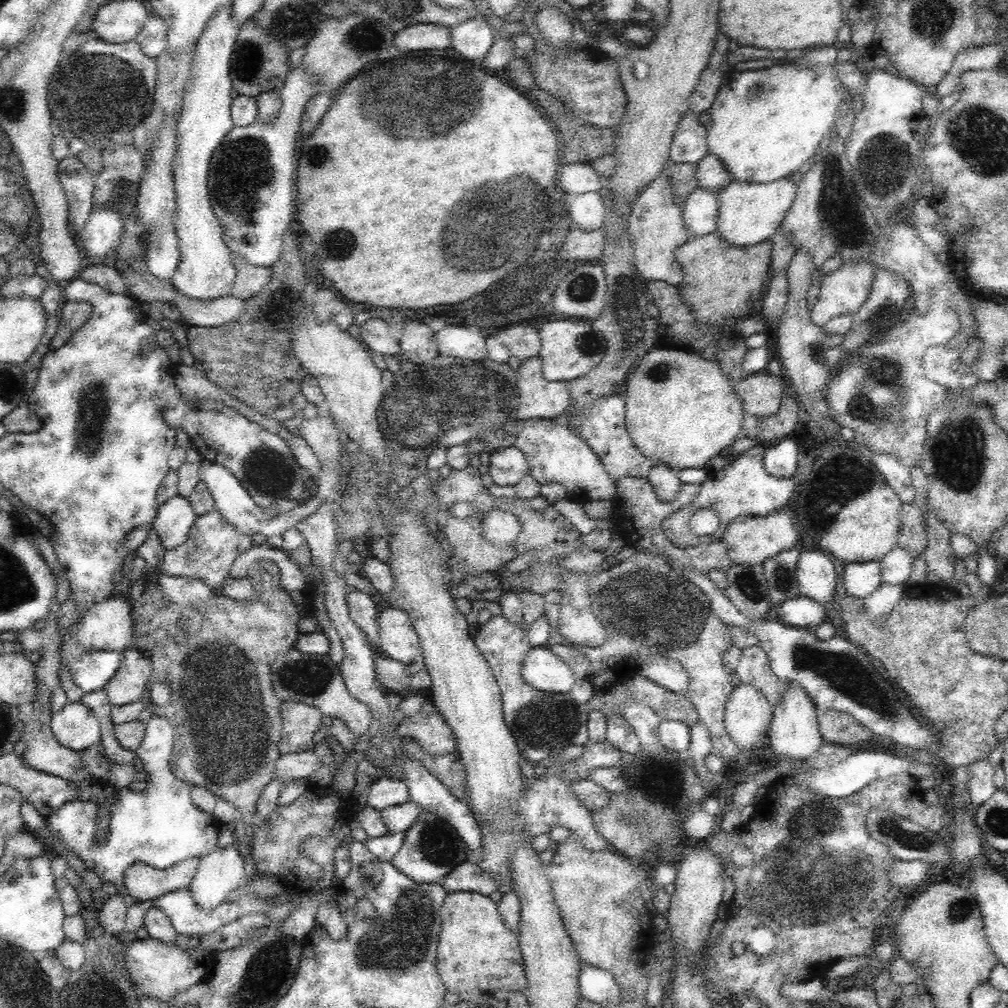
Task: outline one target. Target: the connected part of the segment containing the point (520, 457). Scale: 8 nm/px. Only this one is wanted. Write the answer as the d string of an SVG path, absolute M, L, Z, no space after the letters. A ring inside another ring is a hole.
M515 446L500 448L490 455L489 474L498 486L515 486L528 472L525 454Z

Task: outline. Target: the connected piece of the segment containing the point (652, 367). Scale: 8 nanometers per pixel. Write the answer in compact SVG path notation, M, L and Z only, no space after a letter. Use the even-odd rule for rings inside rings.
M654 348L650 352L646 353L644 359L640 361L640 364L633 370L628 376L628 380L625 381L624 389L628 392L628 398L626 398L626 412L625 412L625 425L630 435L630 438L634 441L636 448L644 454L644 456L658 460L660 463L664 463L672 468L678 470L684 470L684 468L704 468L707 466L708 460L712 460L714 456L719 455L724 448L732 446L734 441L742 435L741 426L744 418L744 407L742 407L742 401L740 397L736 395L736 391L728 379L728 375L724 374L724 371L720 369L720 363L714 360L705 360L701 358L699 354L695 354L692 351L676 350L674 348Z

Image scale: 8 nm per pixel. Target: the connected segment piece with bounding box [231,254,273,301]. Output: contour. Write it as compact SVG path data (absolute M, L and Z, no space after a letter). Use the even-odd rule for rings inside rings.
M232 254L236 264L235 286L232 288L232 295L241 298L243 301L252 298L254 294L260 293L264 286L268 285L272 277L271 268L264 266L250 266L242 257Z

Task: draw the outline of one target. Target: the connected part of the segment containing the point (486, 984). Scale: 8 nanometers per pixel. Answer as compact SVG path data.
M464 892L447 894L441 908L440 944L438 944L438 962L436 967L438 975L443 980L447 990L458 993L461 1000L466 1002L481 1002L496 998L500 1002L506 1002L508 994L517 990L525 994L528 988L526 981L525 965L519 939L516 932L508 929L502 915L497 909L497 903L490 897L476 892Z

